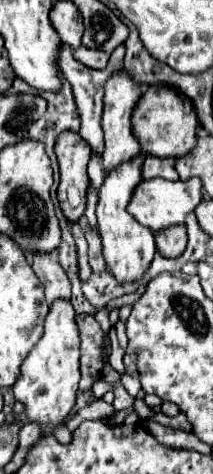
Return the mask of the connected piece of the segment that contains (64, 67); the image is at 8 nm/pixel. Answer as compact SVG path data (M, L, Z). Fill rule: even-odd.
M60 44L60 60L56 60L58 64L58 70L60 74L72 84L72 92L74 92L74 100L76 100L76 106L78 106L78 114L80 114L80 120L82 120L82 126L80 126L80 136L90 142L92 150L94 152L102 152L102 144L104 144L104 138L102 138L102 128L100 128L100 116L102 116L102 96L104 96L104 84L108 80L108 76L116 74L116 72L122 72L124 70L124 44L116 46L114 52L110 54L110 60L108 60L108 66L104 70L92 70L92 68L86 68L84 64L80 64L74 56L72 56L72 48L68 44Z

